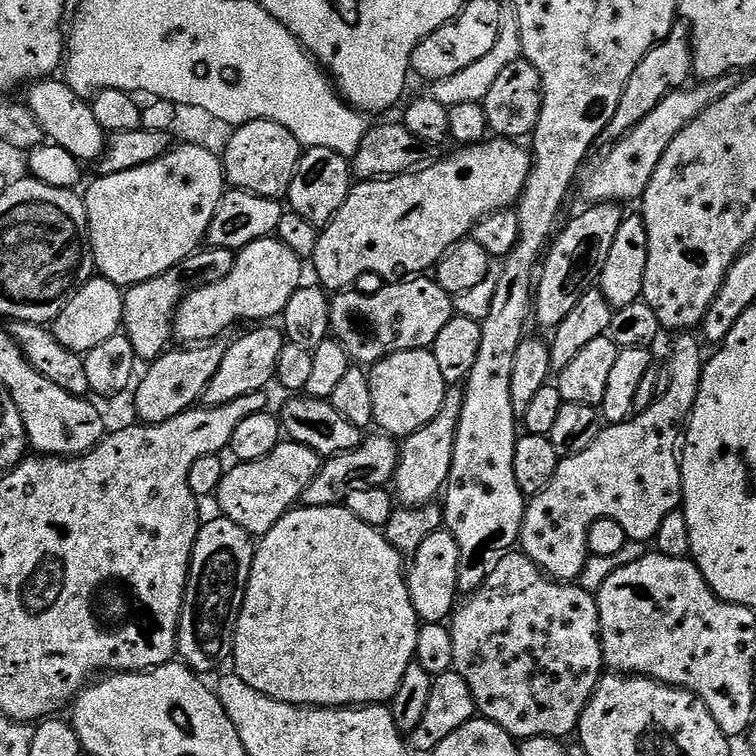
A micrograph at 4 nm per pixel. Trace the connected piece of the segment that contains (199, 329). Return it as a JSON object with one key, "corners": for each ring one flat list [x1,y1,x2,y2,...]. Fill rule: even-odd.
{"corners":[[275,238,266,240,255,240,239,249,236,252,236,261,234,262,234,270,230,270,230,274,226,274,226,278,222,278,213,284,207,284,204,288,194,290,186,299,180,303,176,311,176,319,172,322,172,330,177,341,183,342,185,345,202,345,210,340,219,340,228,332,236,323,244,324,247,320,256,320,252,322,268,322,271,316,279,317,283,313,286,302,290,302,290,298,302,286,300,280,304,276,305,265,302,263,300,256,294,254,294,250,290,250,290,246,286,246,282,241]]}

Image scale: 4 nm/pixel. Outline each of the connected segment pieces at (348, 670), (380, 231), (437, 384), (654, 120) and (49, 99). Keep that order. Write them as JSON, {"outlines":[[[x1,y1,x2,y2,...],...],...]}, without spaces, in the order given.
{"outlines":[[[297,506,262,537,255,545,255,550,256,557,252,560,250,582,236,627,236,640,232,643,235,675,240,676,242,682,246,682,246,686,258,690,258,694,266,694,278,702,299,704,305,708,350,708,365,704,387,705,391,702,394,694,398,694,398,686,402,686,402,674,406,674,406,666,410,666,416,660,422,621,410,602,405,557,401,556,398,550,394,550,394,546,390,546,383,531,366,526,366,522,354,518,347,506]],[[489,138,483,144,470,144,460,146,455,149,453,156,448,156,445,160,429,163,427,166,421,167,419,170,405,172,403,176,389,176,387,180,366,180,357,183,349,192,344,205,338,210,338,214,334,214,334,218,329,224,323,225,320,237,318,238,318,246,314,250,310,261,311,267,316,267,316,276,319,287,327,290,332,294,339,294,345,290,351,289,352,284,359,276,364,276,367,272,373,272,376,276,381,276,384,282,399,282,409,274,424,274,429,270,435,269,436,263,439,262,450,251,459,240,467,240,471,237,476,224,482,218,486,218,495,212,502,212,511,209,517,203,522,194,522,190,526,186,528,175,532,173,532,157,527,147,519,148,519,143,513,142,508,138]],[[427,348,402,350,398,354,390,354,382,358,377,364,371,365,368,381,370,395,374,397,375,427,392,438,403,438,422,430,422,426,426,426,426,422,430,422,442,410,442,402,450,387,442,378,442,370,438,367,434,354]],[[735,75,723,76,717,80,697,83,697,88,688,86,681,91,671,92,665,100,658,102,658,106,654,106,654,110,650,110,650,114,646,114,646,118,642,118,642,122,638,122,638,126,634,126,634,130,627,132,622,139,609,147,612,149,593,166,592,172,583,173,578,192,580,188,589,205,623,205,624,200,639,201,646,186,650,186,650,178,654,178,654,170,658,170,658,162,662,154,666,154,670,142,674,142,674,138,678,138,678,134,682,134,682,130,690,122,694,122,694,118,698,118,698,114,702,114,706,106,730,94,730,90,734,90,737,83]],[[60,78,37,80,27,92,27,106,51,143,62,146,62,150,74,154,78,161,99,161,104,152,106,134,102,126,98,126,98,118,94,118,94,110,85,97,74,94,74,90,70,90,70,86]]]}

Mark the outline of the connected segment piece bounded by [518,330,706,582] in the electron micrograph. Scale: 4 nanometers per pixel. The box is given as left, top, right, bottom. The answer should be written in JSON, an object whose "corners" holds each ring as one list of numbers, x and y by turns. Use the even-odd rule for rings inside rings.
{"corners":[[685,330,675,337,672,344,672,357,666,370,670,388,666,394,657,396,645,412,635,413,621,424,608,424,601,427,598,438,582,454,574,454,561,459,550,486,527,501,524,521,520,531,519,547,524,555,533,560,551,579,561,582,579,581,580,571,588,561,588,535,590,526,596,520,610,518,626,530,629,540,641,542,655,541,658,526,666,519,666,514,677,511,684,499,684,482,680,478,680,457,678,445,682,440,688,417,698,398,698,386,702,382,705,357,700,357,700,344,691,331]]}

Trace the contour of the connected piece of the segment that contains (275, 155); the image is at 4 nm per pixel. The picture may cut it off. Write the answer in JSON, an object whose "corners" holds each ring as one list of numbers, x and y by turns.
{"corners":[[255,120,249,124,241,124,228,140,222,151,225,181,235,191,249,192,262,198,283,201,290,190,290,182,294,178,294,170,302,155,302,146,286,126,278,126,278,122]]}

